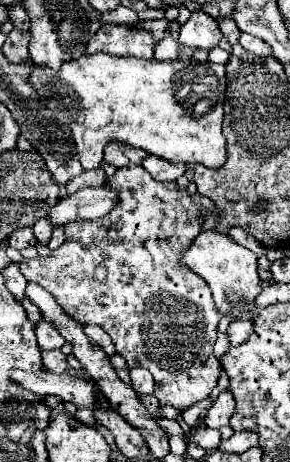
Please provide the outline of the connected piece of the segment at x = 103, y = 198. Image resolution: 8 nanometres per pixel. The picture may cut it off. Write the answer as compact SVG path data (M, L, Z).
M106 186L84 188L60 198L58 204L50 208L48 220L52 226L64 226L76 220L98 220L114 208L114 202L116 194Z

